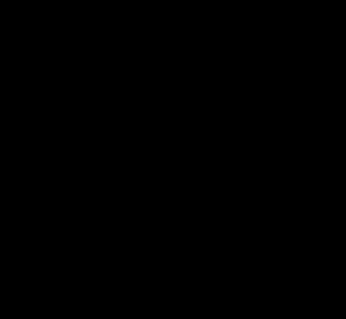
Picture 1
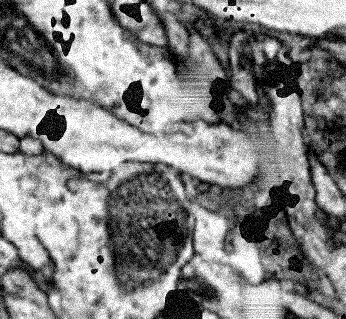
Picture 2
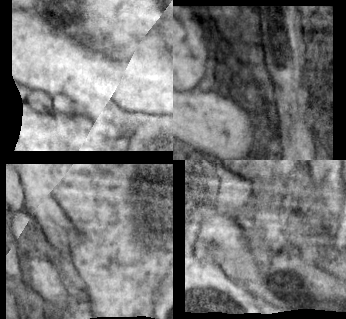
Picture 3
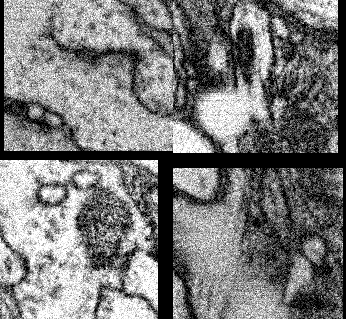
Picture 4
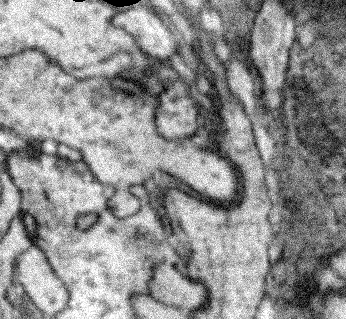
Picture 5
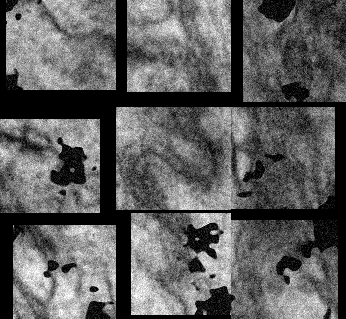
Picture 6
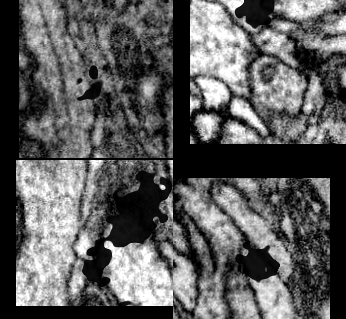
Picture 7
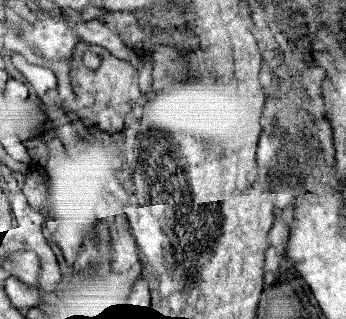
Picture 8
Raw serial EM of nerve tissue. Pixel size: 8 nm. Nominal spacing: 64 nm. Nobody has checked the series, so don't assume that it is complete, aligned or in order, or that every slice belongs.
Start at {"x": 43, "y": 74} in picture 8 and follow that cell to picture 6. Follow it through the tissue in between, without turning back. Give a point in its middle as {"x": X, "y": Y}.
{"x": 6, "y": 124}

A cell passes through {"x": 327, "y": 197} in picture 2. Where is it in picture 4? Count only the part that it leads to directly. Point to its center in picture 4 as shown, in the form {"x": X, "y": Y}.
{"x": 312, "y": 248}

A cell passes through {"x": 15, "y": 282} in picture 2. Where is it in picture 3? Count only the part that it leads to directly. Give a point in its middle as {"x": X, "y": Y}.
{"x": 46, "y": 280}

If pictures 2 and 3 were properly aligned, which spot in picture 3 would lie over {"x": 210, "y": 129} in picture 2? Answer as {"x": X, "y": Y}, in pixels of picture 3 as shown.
{"x": 217, "y": 104}

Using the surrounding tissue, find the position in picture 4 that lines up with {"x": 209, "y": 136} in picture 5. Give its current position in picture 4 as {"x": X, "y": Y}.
{"x": 185, "y": 111}

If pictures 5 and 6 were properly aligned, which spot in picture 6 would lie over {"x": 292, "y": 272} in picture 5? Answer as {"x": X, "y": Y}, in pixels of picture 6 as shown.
{"x": 258, "y": 266}

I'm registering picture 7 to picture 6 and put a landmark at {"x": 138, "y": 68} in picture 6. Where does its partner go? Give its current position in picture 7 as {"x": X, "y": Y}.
{"x": 316, "y": 67}

